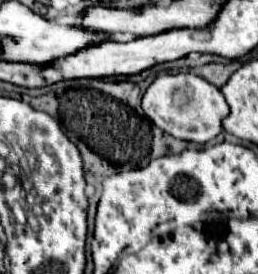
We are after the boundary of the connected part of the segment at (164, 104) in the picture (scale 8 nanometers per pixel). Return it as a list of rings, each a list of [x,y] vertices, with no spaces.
[[[190,72],[158,76],[148,86],[142,98],[142,110],[162,132],[186,142],[196,142],[196,144],[204,144],[216,138],[222,130],[222,118],[226,118],[230,112],[222,92],[214,84]]]

